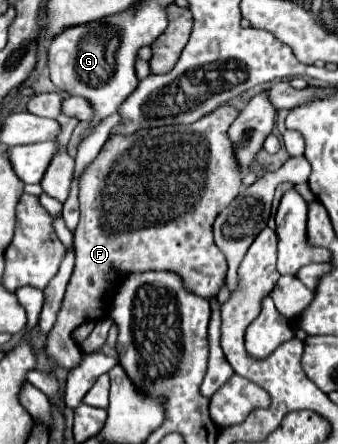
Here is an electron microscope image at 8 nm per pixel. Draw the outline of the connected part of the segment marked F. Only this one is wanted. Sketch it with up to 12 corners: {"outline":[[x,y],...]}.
{"outline":[[225,103],[111,135],[79,175],[57,367],[125,275],[171,271],[207,301],[213,223],[243,171]]}

